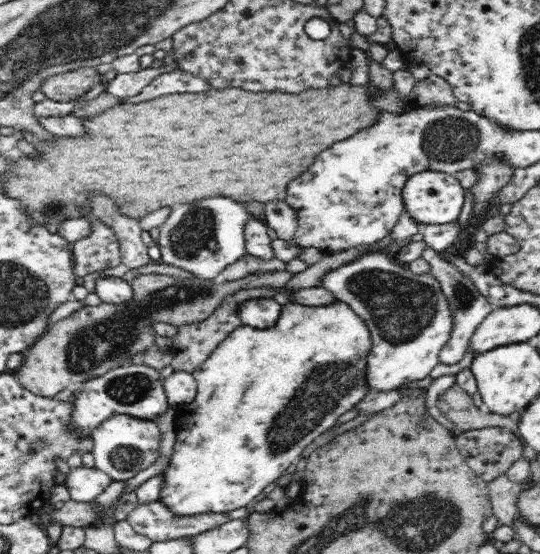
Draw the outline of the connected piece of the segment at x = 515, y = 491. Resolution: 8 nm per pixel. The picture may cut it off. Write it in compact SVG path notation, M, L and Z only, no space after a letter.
M506 473L489 482L492 511L497 518L498 526L510 526L517 518L516 501L524 491L520 482L511 480Z

